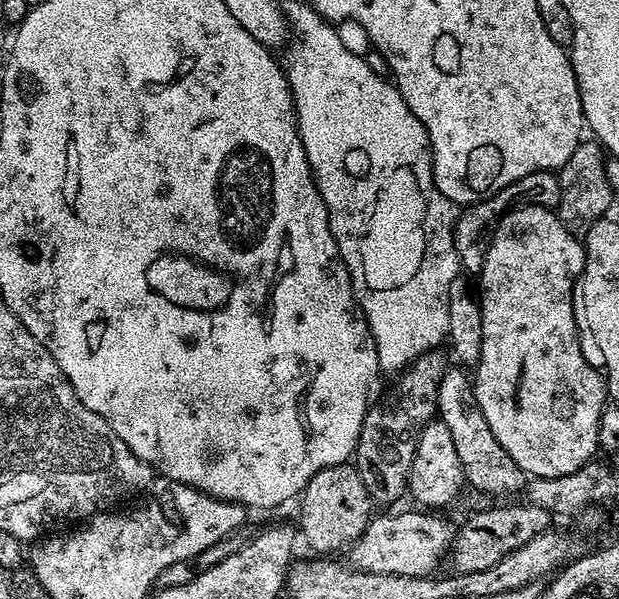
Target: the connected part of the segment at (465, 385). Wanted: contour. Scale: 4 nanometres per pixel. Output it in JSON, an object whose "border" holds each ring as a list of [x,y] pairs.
{"border":[[[451,366],[440,381],[437,418],[448,425],[448,433],[452,433],[456,457],[460,457],[462,477],[469,486],[471,483],[476,490],[486,495],[514,495],[525,488],[528,482],[526,472],[520,465],[516,465],[516,461],[512,461],[508,449],[496,441],[496,433],[492,433],[488,417],[484,417],[476,401],[471,376],[461,366]]]}

